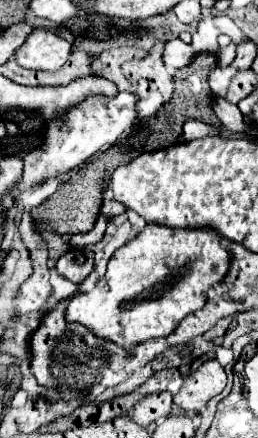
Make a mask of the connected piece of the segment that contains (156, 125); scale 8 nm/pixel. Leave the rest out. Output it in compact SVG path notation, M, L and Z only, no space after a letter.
M198 53L190 65L178 69L174 73L174 79L176 79L174 95L166 105L162 105L162 109L156 115L140 121L124 141L118 141L116 145L110 145L108 149L100 151L92 161L82 165L76 175L72 175L66 183L62 183L52 197L48 197L42 205L38 205L30 211L30 215L36 223L36 231L42 231L46 227L46 231L52 231L58 235L88 233L98 219L98 211L102 205L102 193L116 167L130 163L134 157L138 157L140 151L156 151L156 149L174 145L178 141L178 137L182 135L182 125L188 119L198 119L202 123L208 123L208 125L214 125L216 129L220 129L220 121L214 117L214 111L212 111L214 97L208 87L208 75L214 71L214 67L216 67L214 53Z

